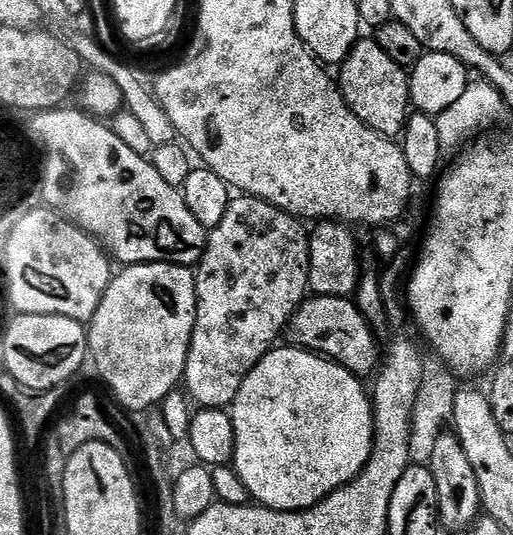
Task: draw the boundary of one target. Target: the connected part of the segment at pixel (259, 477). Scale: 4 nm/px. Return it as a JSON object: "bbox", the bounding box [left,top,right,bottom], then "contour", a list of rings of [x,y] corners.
{"bbox":[228,346,374,511],"contour":[[[275,346],[273,351],[267,353],[255,365],[252,373],[244,377],[244,385],[240,385],[240,393],[236,393],[233,403],[228,408],[236,435],[232,466],[234,472],[240,477],[240,481],[244,481],[244,486],[248,488],[250,498],[255,504],[271,507],[274,511],[307,511],[336,489],[352,482],[364,469],[364,465],[368,465],[370,455],[374,452],[374,404],[367,388],[366,391],[362,388],[363,380],[353,375],[348,369],[344,369],[339,363],[323,359],[322,356],[314,354],[313,351],[305,351],[302,347],[282,346]]]}

